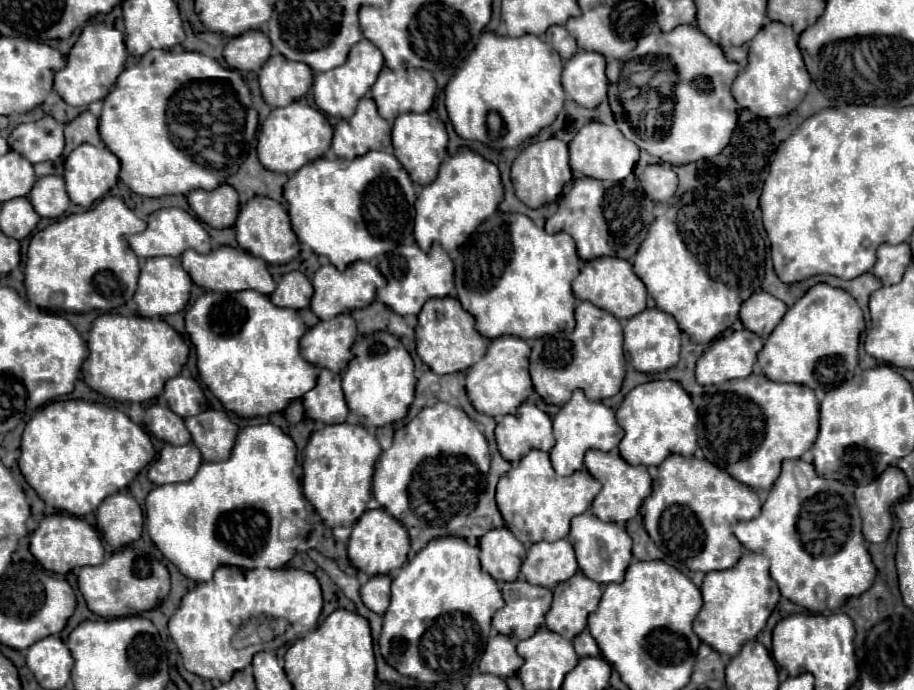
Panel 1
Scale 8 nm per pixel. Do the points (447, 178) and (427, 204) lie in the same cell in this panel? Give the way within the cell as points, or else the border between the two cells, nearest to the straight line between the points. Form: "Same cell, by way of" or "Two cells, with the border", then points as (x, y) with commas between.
Same cell, by way of (435, 189)

